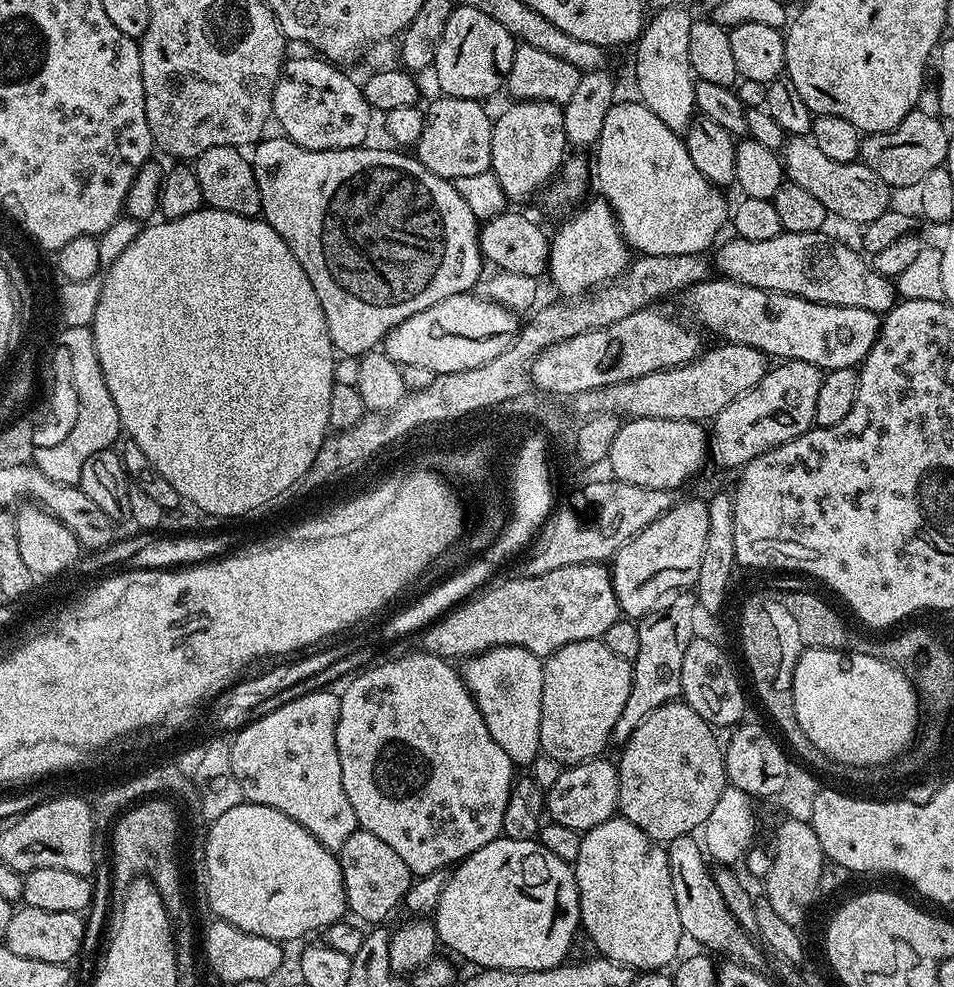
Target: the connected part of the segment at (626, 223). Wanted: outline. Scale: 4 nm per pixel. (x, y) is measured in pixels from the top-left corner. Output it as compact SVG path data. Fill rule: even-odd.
M613 103L606 114L600 140L594 146L594 188L600 191L597 192L599 199L606 201L616 215L616 225L625 244L641 256L698 256L707 253L707 248L711 249L717 243L716 235L720 227L723 224L725 227L730 220L730 204L724 201L720 193L723 191L709 182L698 166L694 166L681 133L670 130L670 126L666 126L666 122L662 122L662 118L658 118L658 114L654 114L645 104L620 103Z

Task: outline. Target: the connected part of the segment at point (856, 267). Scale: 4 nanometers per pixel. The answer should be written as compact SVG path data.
M783 231L774 238L766 238L766 242L731 239L715 249L714 268L721 277L762 290L801 296L819 304L858 306L877 314L888 312L898 303L892 285L895 283L889 277L873 268L859 251L842 246L820 231L806 234Z

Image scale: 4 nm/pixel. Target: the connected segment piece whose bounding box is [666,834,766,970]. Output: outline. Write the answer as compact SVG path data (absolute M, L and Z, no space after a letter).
M692 834L674 838L667 841L666 851L670 882L674 886L674 902L678 906L678 918L682 922L684 936L697 940L704 947L701 949L709 953L722 952L729 961L744 964L747 968L763 969L765 949L753 937L748 936L746 930L734 918L734 914L730 914L716 885L713 869L708 869L709 861L701 841Z

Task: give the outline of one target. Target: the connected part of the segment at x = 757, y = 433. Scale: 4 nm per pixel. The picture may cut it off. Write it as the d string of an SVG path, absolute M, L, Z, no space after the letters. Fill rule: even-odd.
M785 360L769 367L758 386L734 398L734 402L730 402L730 406L711 421L711 463L720 468L740 470L758 458L758 454L782 446L787 440L807 432L816 423L814 405L818 403L818 389L823 381L824 372L810 362Z

